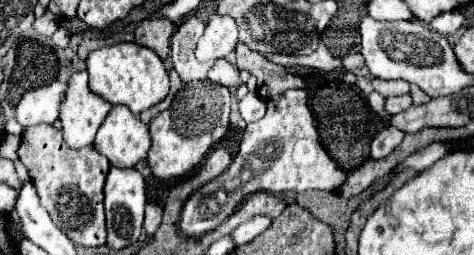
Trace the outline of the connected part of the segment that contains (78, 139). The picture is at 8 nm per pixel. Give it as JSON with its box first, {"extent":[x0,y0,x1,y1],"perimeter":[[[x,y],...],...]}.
{"extent":[61,72,111,148],"perimeter":[[[77,72],[69,80],[67,98],[61,106],[63,138],[71,148],[91,146],[111,104],[95,96],[87,86],[87,72]]]}

